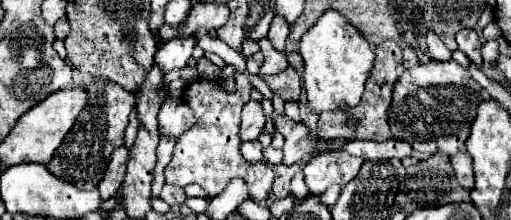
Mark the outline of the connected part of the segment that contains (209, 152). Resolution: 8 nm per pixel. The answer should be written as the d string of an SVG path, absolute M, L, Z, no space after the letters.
M244 73L236 75L238 91L236 93L226 93L222 91L214 81L194 81L186 87L186 101L196 113L196 125L190 127L180 135L174 147L172 161L164 169L166 183L186 187L188 183L200 185L204 191L208 191L210 197L216 197L224 187L230 177L242 177L250 189L250 199L256 203L264 203L268 199L270 187L272 187L272 169L270 165L263 161L248 163L240 155L238 147L238 125L240 125L240 111L242 105L250 99L250 81Z

